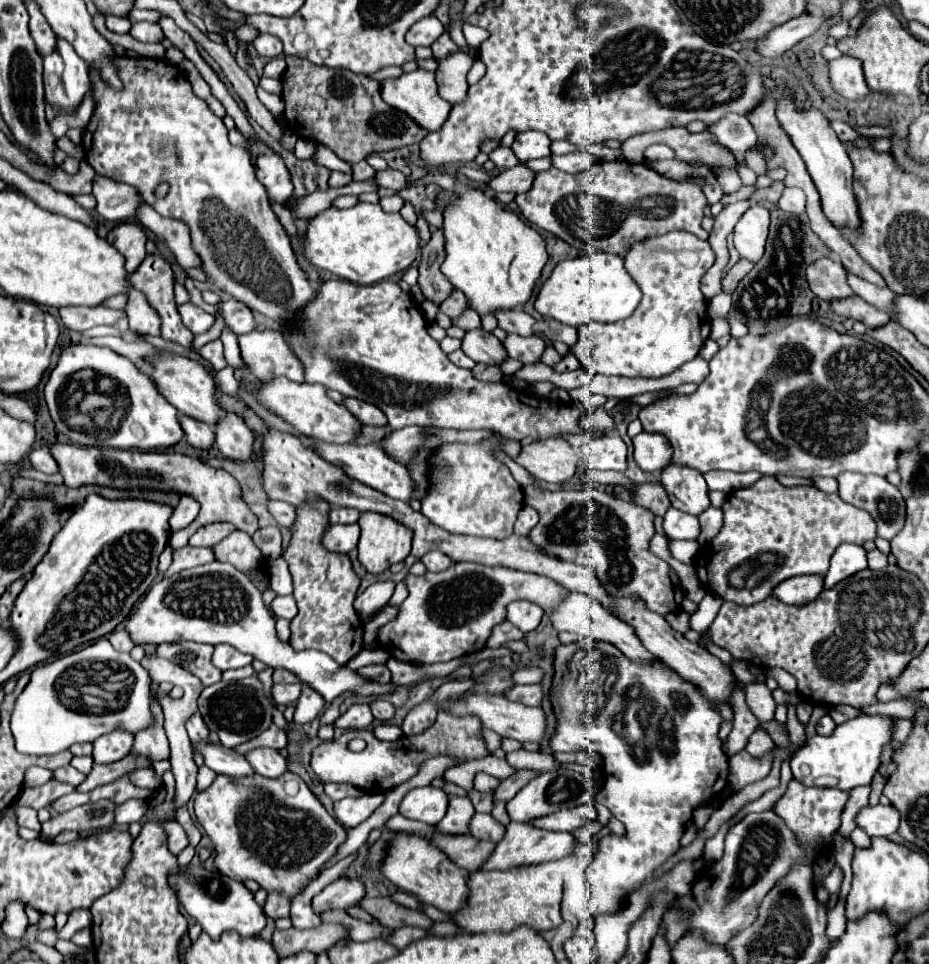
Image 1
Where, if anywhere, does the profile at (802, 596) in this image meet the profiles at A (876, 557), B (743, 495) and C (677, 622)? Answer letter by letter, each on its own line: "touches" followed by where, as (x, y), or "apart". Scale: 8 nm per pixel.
A: apart
B: touches (795, 576)
C: apart

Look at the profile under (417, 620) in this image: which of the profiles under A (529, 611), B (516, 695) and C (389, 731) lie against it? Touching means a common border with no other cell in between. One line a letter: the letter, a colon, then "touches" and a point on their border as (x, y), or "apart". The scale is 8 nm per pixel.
A: touches (524, 600)
B: apart
C: apart

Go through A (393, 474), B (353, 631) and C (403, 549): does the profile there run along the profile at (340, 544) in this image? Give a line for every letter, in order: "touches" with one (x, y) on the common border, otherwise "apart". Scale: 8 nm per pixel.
A: apart
B: touches (328, 549)
C: touches (360, 533)

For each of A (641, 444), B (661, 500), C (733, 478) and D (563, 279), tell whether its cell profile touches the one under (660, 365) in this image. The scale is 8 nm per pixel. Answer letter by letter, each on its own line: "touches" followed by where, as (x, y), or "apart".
A: apart
B: apart
C: apart
D: touches (635, 308)

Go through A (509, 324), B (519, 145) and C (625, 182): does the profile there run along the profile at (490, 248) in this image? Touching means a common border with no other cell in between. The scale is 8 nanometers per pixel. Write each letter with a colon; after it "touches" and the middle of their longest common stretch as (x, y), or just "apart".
A: touches (508, 310)
B: apart
C: touches (528, 222)

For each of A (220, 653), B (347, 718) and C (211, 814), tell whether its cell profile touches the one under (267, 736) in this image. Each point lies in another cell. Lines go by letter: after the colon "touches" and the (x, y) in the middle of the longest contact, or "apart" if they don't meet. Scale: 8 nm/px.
A: apart
B: apart
C: apart

